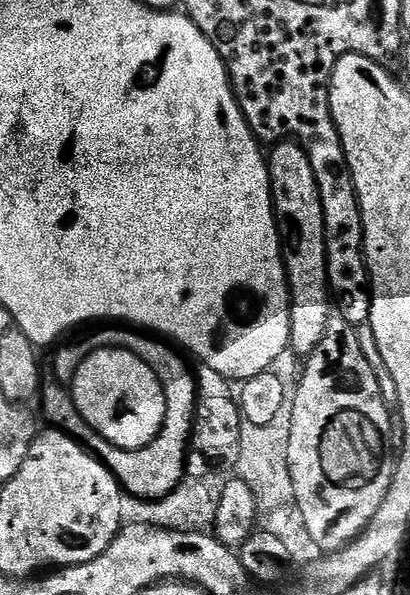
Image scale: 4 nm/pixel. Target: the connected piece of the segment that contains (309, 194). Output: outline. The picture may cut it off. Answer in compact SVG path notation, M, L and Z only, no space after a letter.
M285 138L273 143L271 148L267 153L266 159L268 161L270 182L272 183L272 209L276 211L276 225L280 231L280 249L284 255L284 272L288 275L288 301L290 302L290 338L288 339L288 343L293 353L296 351L297 354L300 355L300 358L307 358L314 350L314 346L318 346L318 342L322 340L322 333L326 330L326 322L330 315L330 289L328 286L328 263L326 262L326 234L324 233L322 198L318 190L318 182L314 178L314 166L310 166L310 158L301 144L297 144L296 141L291 138Z

